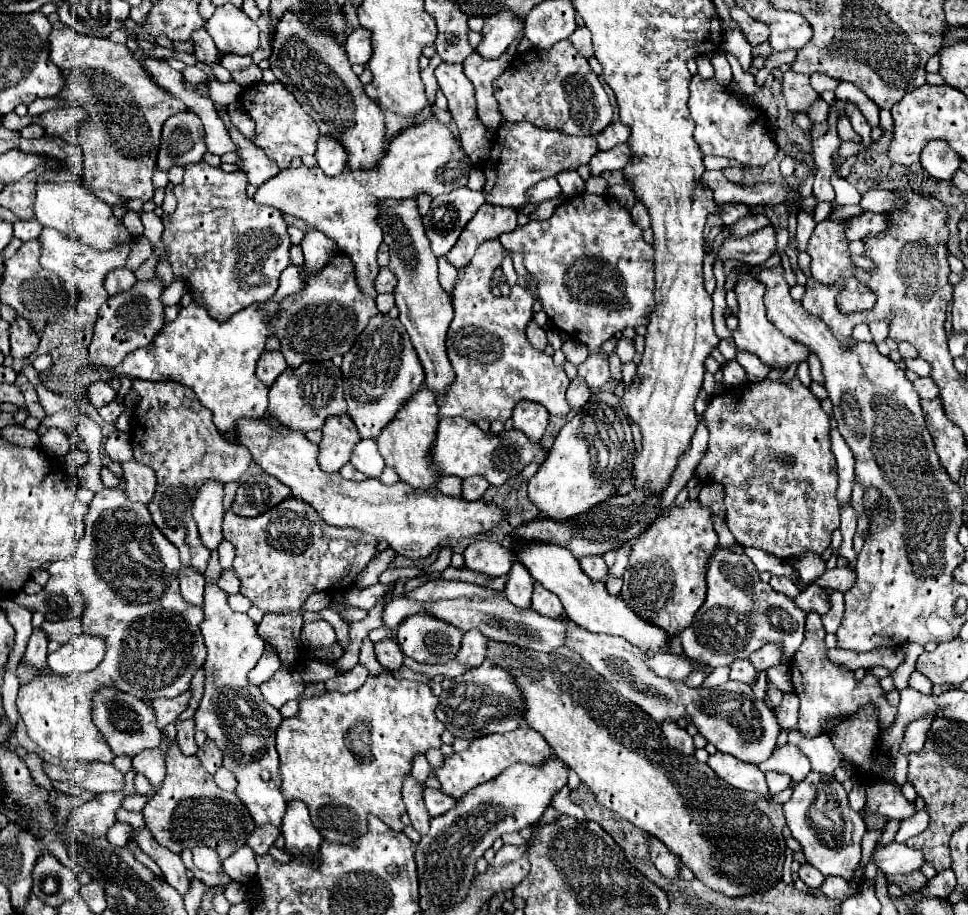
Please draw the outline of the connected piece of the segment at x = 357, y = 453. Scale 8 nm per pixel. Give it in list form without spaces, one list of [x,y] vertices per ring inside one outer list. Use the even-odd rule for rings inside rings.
[[[361,440],[351,452],[351,464],[369,478],[377,478],[385,468],[383,456],[377,450],[375,440]]]

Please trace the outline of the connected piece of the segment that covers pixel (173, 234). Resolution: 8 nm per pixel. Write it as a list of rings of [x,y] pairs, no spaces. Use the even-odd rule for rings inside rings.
[[[195,162],[185,166],[185,178],[179,186],[173,186],[177,208],[173,214],[163,214],[163,248],[165,254],[159,262],[167,262],[173,268],[173,276],[187,284],[187,294],[195,304],[201,304],[209,316],[217,322],[229,320],[235,312],[269,300],[279,288],[281,272],[289,262],[289,234],[283,214],[277,208],[261,206],[247,196],[247,176],[243,172],[223,172],[207,162]]]

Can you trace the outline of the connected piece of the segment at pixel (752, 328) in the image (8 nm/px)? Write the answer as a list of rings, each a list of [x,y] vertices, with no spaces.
[[[739,274],[737,276],[737,284],[735,284],[735,294],[737,294],[737,302],[739,302],[739,312],[737,312],[737,318],[739,318],[739,326],[737,330],[733,332],[733,340],[737,344],[739,350],[747,350],[755,356],[759,356],[767,366],[773,366],[777,364],[779,368],[783,366],[789,366],[789,364],[799,364],[801,360],[807,360],[807,354],[809,354],[809,348],[801,342],[795,342],[787,336],[783,336],[775,324],[771,324],[771,320],[767,318],[767,312],[765,312],[765,304],[763,304],[763,296],[765,296],[765,286],[753,278],[751,274]]]

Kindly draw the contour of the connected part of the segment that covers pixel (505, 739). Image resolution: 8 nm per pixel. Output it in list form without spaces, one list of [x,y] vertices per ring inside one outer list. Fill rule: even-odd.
[[[521,724],[517,730],[513,732],[505,732],[505,734],[491,734],[491,736],[481,736],[475,738],[471,742],[471,746],[461,752],[461,754],[453,754],[447,756],[443,760],[443,766],[433,770],[433,778],[439,780],[441,784],[441,792],[445,792],[451,798],[461,798],[465,792],[469,792],[471,788],[493,780],[495,776],[499,776],[505,768],[513,766],[515,762],[523,762],[523,764],[533,764],[533,766],[541,766],[547,758],[551,756],[551,746],[547,744],[547,740],[535,732],[533,728]]]

